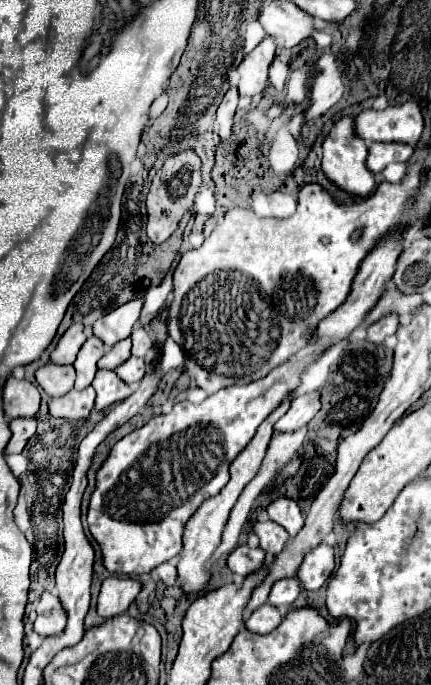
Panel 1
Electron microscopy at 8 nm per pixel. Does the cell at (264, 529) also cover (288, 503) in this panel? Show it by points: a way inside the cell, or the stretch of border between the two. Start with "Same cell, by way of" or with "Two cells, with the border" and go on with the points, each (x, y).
Two cells, with the border (266, 517), (280, 524), (281, 527), (284, 527), (284, 530), (286, 530), (286, 532), (288, 532), (288, 534), (291, 537)

